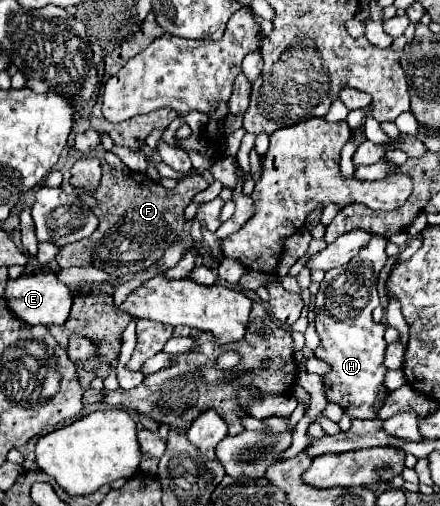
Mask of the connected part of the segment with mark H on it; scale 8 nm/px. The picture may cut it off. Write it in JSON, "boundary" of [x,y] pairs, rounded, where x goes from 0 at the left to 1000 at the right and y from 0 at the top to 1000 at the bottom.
{"boundary":[[[848,466],[839,482],[825,486],[807,510],[798,510],[798,518],[739,538],[716,585],[716,644],[730,668],[716,704],[752,723],[752,739],[734,751],[739,779],[743,791],[766,794],[798,826],[857,826],[861,810],[852,806],[852,794],[861,771],[875,767],[875,640],[852,640],[843,628],[848,609],[861,605],[857,545],[880,518],[875,486],[875,466]]]}

